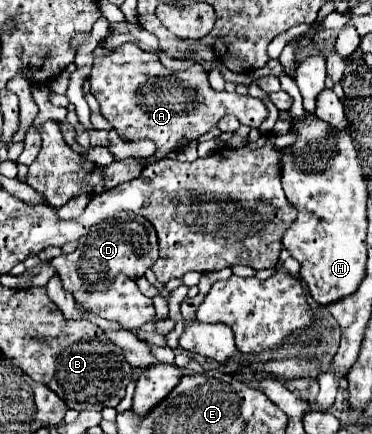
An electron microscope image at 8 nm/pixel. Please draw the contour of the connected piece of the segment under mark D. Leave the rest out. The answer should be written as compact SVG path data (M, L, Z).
M131 216L129 220L117 220L109 218L89 230L81 240L75 252L71 254L59 254L57 258L49 260L49 264L55 268L57 276L61 278L63 290L69 294L75 294L79 290L83 292L105 292L117 278L117 274L125 274L131 280L137 280L149 270L155 260L159 258L157 252L157 234L149 220L141 216Z

